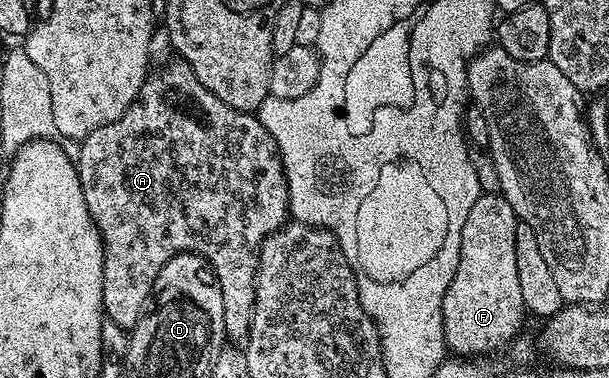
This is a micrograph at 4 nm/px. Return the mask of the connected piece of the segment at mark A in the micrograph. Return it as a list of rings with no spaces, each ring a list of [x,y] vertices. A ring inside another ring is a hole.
[[[180,60],[172,61],[146,77],[141,95],[129,108],[128,117],[133,118],[133,122],[126,121],[125,130],[119,131],[113,142],[101,150],[103,134],[96,130],[80,139],[81,151],[75,154],[83,200],[101,234],[101,309],[108,321],[127,332],[132,331],[152,299],[153,285],[163,264],[180,254],[198,254],[212,268],[223,292],[225,337],[241,344],[248,339],[253,319],[257,253],[261,251],[263,240],[285,225],[290,217],[285,169],[275,140],[263,128],[256,113],[223,104],[219,96],[199,84],[199,76],[195,76],[191,67]],[[144,122],[149,122],[149,146],[153,154],[145,154],[149,150],[147,143],[137,142]]]

